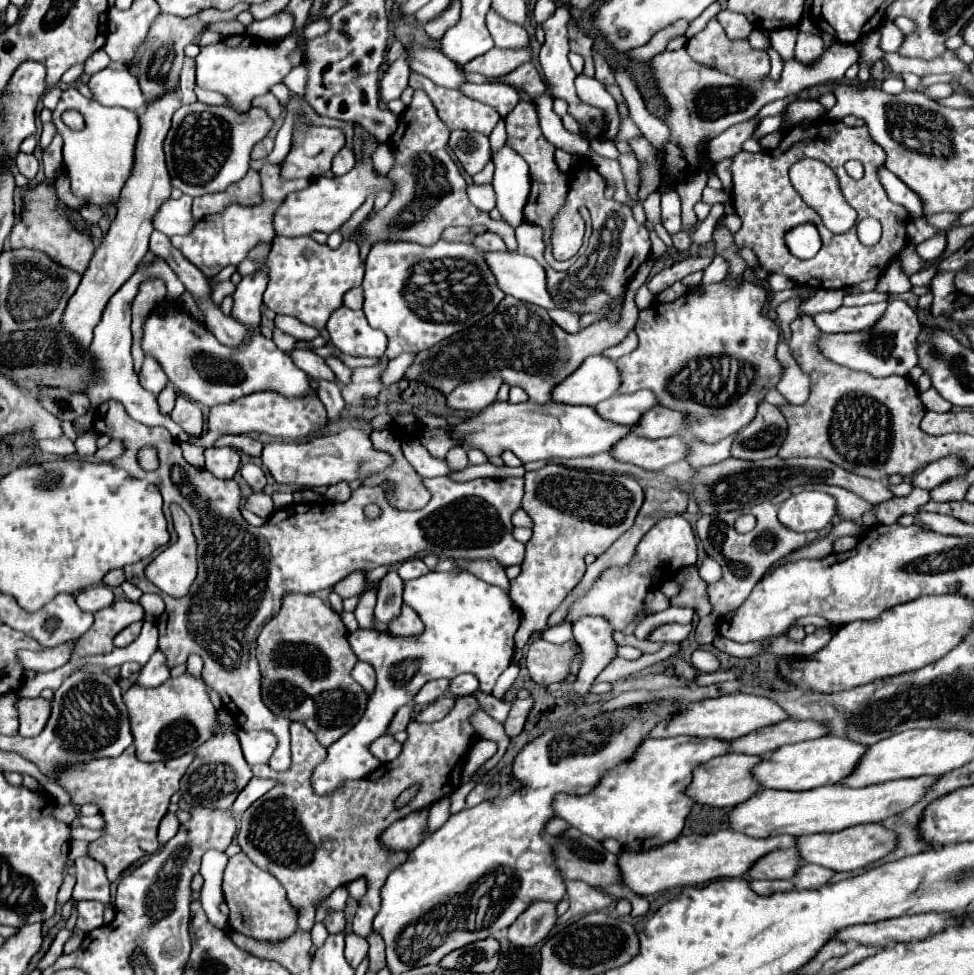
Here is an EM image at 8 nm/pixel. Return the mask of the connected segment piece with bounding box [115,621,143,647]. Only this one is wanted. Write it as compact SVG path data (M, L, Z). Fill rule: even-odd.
M137 621L137 623L125 627L125 629L115 637L115 647L127 647L129 643L133 643L133 641L139 637L139 633L141 633L141 625L143 625L143 623Z

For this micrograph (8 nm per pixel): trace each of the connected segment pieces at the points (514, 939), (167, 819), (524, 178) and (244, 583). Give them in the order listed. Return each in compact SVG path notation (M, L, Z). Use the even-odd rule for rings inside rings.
M533 901L509 927L509 941L519 947L533 947L541 943L557 921L555 907L557 905L549 901Z
M167 813L163 819L161 819L161 825L159 825L159 843L165 845L171 837L175 837L175 833L179 831L179 819L175 813Z
M503 145L493 153L493 163L493 189L497 193L497 209L509 225L517 227L519 223L523 223L523 207L531 189L529 165L509 145Z
M117 401L107 403L107 413L102 417L98 408L95 413L95 421L101 417L107 427L107 435L111 439L117 439L123 443L125 451L121 457L113 459L113 467L125 469L129 475L137 479L149 479L163 495L165 503L165 513L169 521L169 505L177 503L185 509L185 513L191 517L193 523L193 533L197 537L199 545L199 577L191 589L191 593L183 599L173 599L167 597L165 593L157 591L151 581L143 575L143 569L147 565L147 559L139 563L125 565L125 579L139 587L143 593L159 593L167 605L167 625L159 627L161 629L161 639L159 639L159 649L167 653L169 665L181 665L185 663L189 653L197 653L205 661L203 677L209 689L217 691L223 699L223 707L235 717L235 723L239 729L269 729L273 731L279 741L283 743L283 749L277 749L269 767L273 771L287 771L291 767L291 749L289 749L289 723L283 717L277 717L267 709L267 705L261 699L261 673L256 658L257 635L261 627L275 617L275 613L281 607L281 599L289 591L299 591L299 593L317 593L317 591L329 591L335 587L339 581L343 581L347 575L355 571L369 571L379 565L395 565L403 563L407 559L419 557L425 551L433 551L439 557L449 557L449 559L487 559L493 557L499 561L499 565L509 567L509 565L521 565L523 561L523 549L525 545L515 541L513 537L513 523L511 517L517 509L521 509L521 499L523 499L523 477L505 477L505 479L471 479L465 483L453 481L451 477L437 477L437 479L425 479L427 489L431 491L431 501L419 509L419 511L401 511L395 509L387 503L385 493L381 487L357 487L351 495L349 501L345 503L297 503L287 509L279 509L260 527L251 527L239 513L239 503L241 503L241 491L239 485L229 479L217 479L213 477L207 469L197 469L189 465L179 449L179 443L171 437L171 433L163 427L147 427L131 417L127 417L125 409ZM143 445L153 445L159 449L159 461L161 467L155 473L145 473L139 463L137 463L137 451ZM375 503L381 509L381 515L377 519L367 519L365 507Z

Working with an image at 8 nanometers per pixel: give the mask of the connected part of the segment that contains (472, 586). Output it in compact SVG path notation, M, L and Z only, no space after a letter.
M431 571L431 573L427 573L427 575L419 577L419 579L403 583L403 603L411 605L411 609L425 623L423 637L401 639L401 637L395 637L395 635L385 633L385 631L365 631L365 629L360 628L349 635L349 643L351 643L353 651L357 653L357 657L375 667L377 685L373 689L373 695L369 697L367 711L361 717L361 721L347 735L343 735L339 741L335 741L331 747L327 747L325 761L315 767L313 777L311 777L311 785L313 785L313 791L317 795L329 795L335 789L341 789L345 781L363 779L365 775L369 775L371 771L375 771L381 765L381 761L369 753L369 745L377 737L387 735L389 723L395 717L395 713L403 705L413 703L413 697L417 695L417 691L427 681L441 679L441 677L453 679L453 677L457 677L461 673L473 673L481 683L479 689L483 693L491 693L493 687L495 687L495 681L499 679L499 675L511 663L511 657L513 657L513 651L515 651L513 635L515 635L517 627L519 627L519 611L515 611L515 605L513 605L511 597L503 589L499 589L495 585L489 585L489 583L477 579L475 575L467 573L467 571L463 571L463 573L437 573L437 571Z

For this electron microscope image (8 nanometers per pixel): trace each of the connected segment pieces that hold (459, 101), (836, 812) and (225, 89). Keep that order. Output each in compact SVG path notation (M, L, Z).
M411 73L409 85L413 89L423 89L437 107L439 117L447 123L449 129L465 129L465 131L479 131L489 135L501 115L491 109L489 105L475 101L457 89L447 89L435 85L421 73Z
M923 775L913 779L893 779L877 785L867 785L861 789L831 785L831 787L817 787L811 791L777 791L777 789L763 789L755 797L747 799L731 811L731 829L743 831L751 837L769 837L769 835L810 835L813 833L835 832L835 829L845 829L859 823L883 821L887 817L899 815L913 807L937 781L939 777Z
M289 33L277 45L259 41L251 35L231 35L219 43L199 47L197 55L197 85L221 93L233 109L245 111L251 101L271 91L273 85L281 83L283 77L293 69L291 53L301 47L299 33Z

